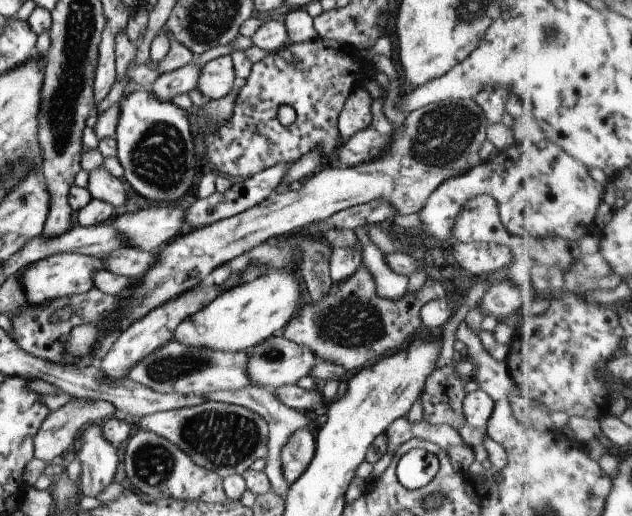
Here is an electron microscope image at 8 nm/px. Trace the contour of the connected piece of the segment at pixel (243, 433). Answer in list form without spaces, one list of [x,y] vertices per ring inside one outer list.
[[[205,401],[197,406],[145,415],[136,421],[141,429],[166,438],[195,464],[218,474],[222,479],[229,475],[242,475],[255,460],[265,459],[269,452],[268,422],[251,409],[239,405]]]

